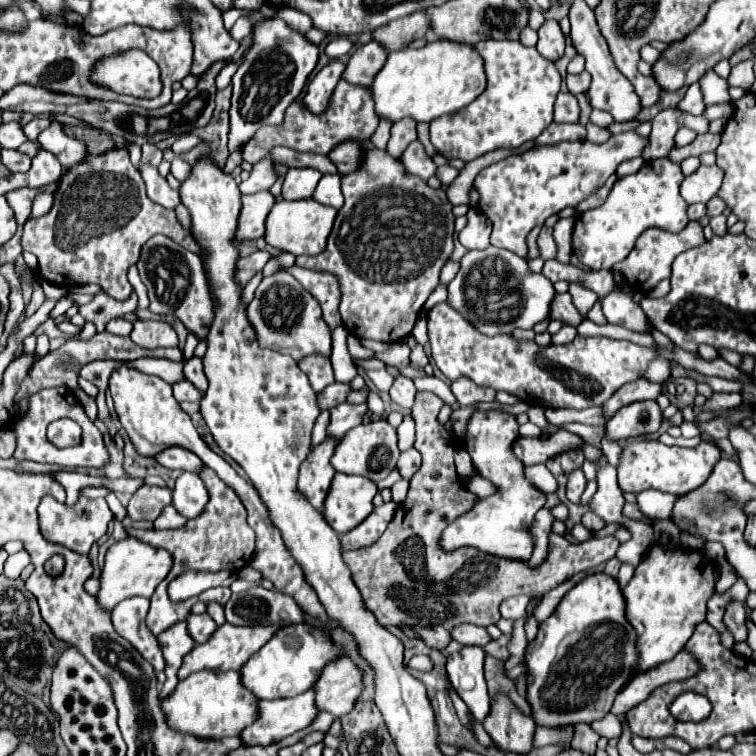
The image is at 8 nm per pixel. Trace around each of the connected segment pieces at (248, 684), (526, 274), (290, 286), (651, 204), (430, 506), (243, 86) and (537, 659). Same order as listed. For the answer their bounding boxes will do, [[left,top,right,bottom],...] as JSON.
[[240,625,340,699],[448,247,556,335],[246,271,330,361],[572,159,688,271],[342,391,620,651],[230,19,318,153],[526,573,636,727]]

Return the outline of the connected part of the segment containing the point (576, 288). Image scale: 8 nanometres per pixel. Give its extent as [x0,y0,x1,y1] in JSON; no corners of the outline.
[568,283,598,317]

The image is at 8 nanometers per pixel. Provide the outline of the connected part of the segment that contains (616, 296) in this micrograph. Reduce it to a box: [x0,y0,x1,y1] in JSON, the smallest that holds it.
[600,291,654,335]

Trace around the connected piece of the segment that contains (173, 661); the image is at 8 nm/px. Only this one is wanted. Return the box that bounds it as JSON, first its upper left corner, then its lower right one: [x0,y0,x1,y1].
[158,621,196,699]

